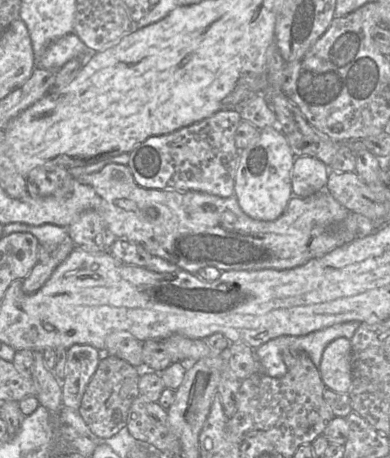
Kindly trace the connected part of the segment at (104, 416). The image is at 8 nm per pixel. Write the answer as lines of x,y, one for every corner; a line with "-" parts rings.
102,354
97,370
89,381
77,410
95,436
108,439
126,427
129,409
139,396
140,375
141,370
127,361

